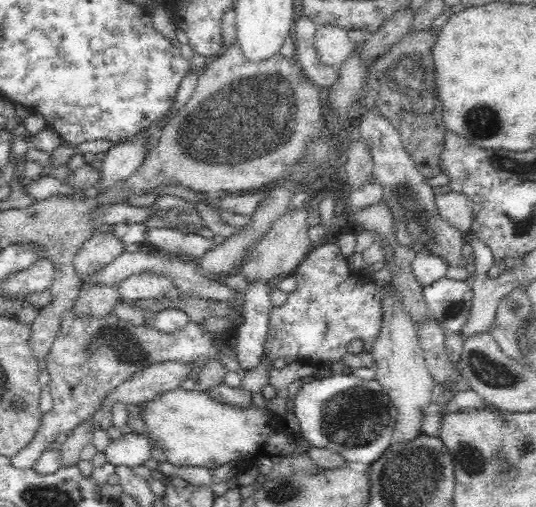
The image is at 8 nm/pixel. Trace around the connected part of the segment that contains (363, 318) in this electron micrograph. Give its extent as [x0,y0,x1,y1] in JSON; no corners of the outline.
[263,243,387,369]

